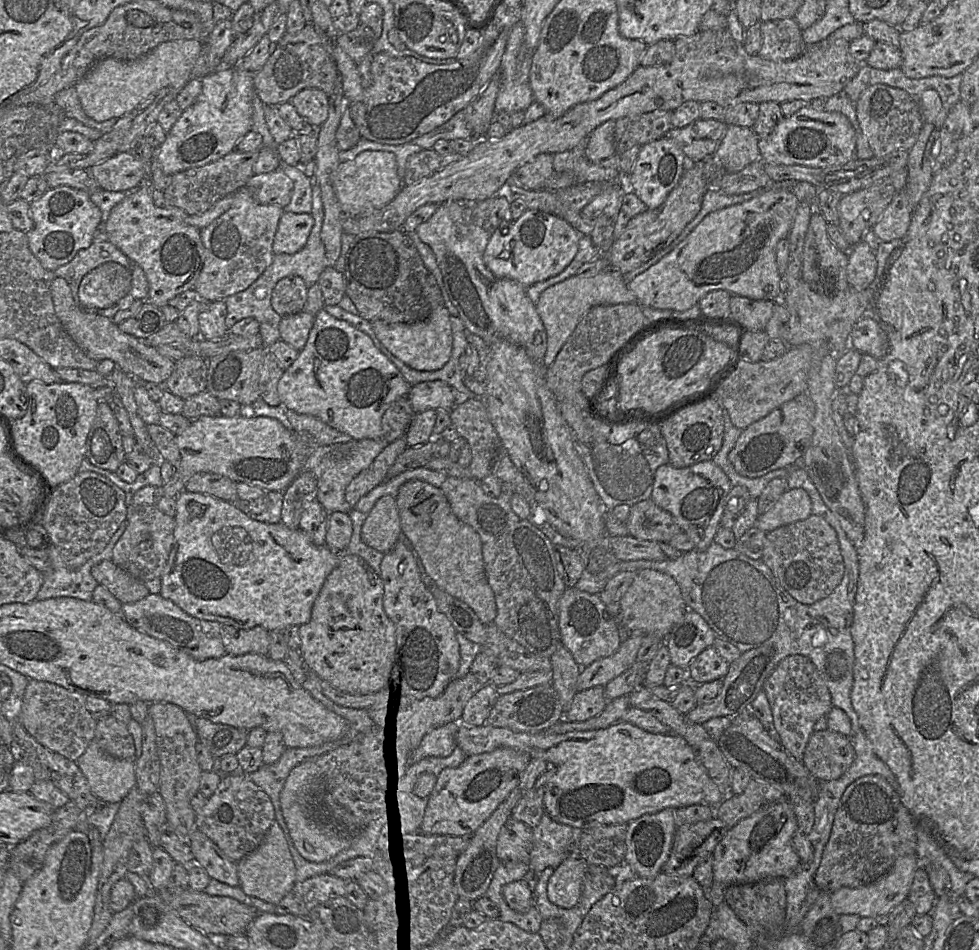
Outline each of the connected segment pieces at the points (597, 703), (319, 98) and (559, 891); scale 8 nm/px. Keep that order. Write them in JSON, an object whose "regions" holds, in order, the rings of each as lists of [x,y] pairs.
{"regions":[[[[592,687],[576,692],[571,706],[565,710],[561,721],[583,722],[598,716],[605,709],[608,700],[604,694],[604,687]]],[[[305,88],[290,100],[298,114],[316,129],[328,117],[328,96],[317,88]]],[[[568,857],[554,869],[547,885],[552,904],[569,909],[578,903],[588,866],[583,858]]]]}

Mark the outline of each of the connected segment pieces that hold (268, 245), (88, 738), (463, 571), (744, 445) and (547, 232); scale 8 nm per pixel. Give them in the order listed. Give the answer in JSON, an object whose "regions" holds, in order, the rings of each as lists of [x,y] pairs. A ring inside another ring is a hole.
{"regions":[[[[246,187],[232,194],[231,207],[201,230],[205,262],[194,289],[198,299],[223,301],[253,284],[274,258],[273,240],[284,212],[280,206],[262,205],[254,200]]],[[[29,680],[26,687],[19,722],[39,744],[76,761],[95,738],[97,721],[88,711],[84,696],[54,683]]],[[[419,480],[404,483],[395,501],[402,534],[410,542],[425,572],[440,589],[472,608],[484,625],[493,623],[497,606],[485,573],[479,534],[456,517],[442,490],[429,483]]],[[[805,391],[748,426],[728,455],[734,470],[742,476],[758,478],[771,471],[797,465],[812,441],[814,412],[815,405]]],[[[526,209],[511,223],[507,233],[495,229],[490,235],[483,262],[497,278],[508,278],[527,288],[562,272],[576,256],[580,236],[584,235],[580,235],[567,221],[556,215]],[[503,251],[510,253],[508,259],[500,257]]]]}

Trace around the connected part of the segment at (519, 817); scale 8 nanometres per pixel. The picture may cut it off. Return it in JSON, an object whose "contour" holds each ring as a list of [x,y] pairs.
{"contour":[[[547,763],[545,771],[538,777],[533,787],[520,799],[510,817],[531,828],[536,827],[545,813],[543,802],[545,787],[554,773],[555,766]]]}

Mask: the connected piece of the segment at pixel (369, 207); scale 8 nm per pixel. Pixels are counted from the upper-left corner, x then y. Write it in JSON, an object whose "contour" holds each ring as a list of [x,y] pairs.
{"contour":[[[363,151],[354,159],[340,162],[337,170],[332,174],[332,186],[344,217],[358,217],[370,215],[388,205],[401,190],[403,182],[397,174],[397,162],[393,153],[387,151]]]}

